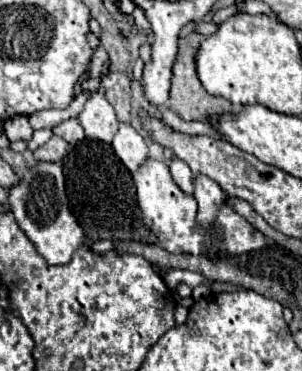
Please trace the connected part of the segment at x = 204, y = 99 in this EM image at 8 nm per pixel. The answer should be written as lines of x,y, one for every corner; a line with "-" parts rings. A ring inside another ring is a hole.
192,33
184,39
178,41
178,55
174,61
174,71
172,71
172,91
170,91
170,109
174,113
178,113
184,121
204,121
206,123
206,115
222,115
226,111
232,111
232,103
224,97
214,97
210,95
200,79
196,77
194,71
194,55
198,51
198,43
202,43
202,35

